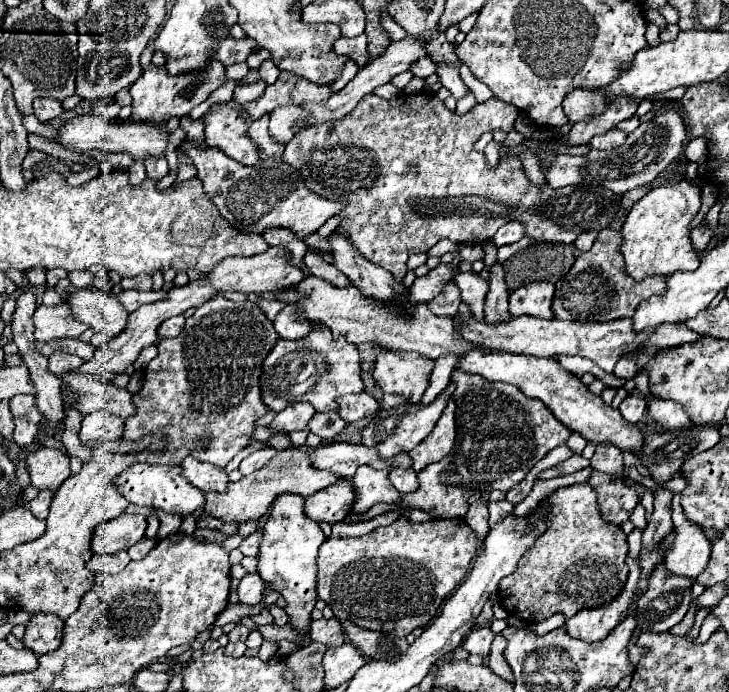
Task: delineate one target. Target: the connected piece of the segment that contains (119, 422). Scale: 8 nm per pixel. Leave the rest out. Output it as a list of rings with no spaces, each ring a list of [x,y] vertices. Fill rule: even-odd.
[[[92,411],[88,415],[84,415],[82,421],[82,429],[80,429],[80,443],[90,447],[94,445],[98,439],[120,439],[124,431],[124,419],[118,415],[110,415],[108,411]]]

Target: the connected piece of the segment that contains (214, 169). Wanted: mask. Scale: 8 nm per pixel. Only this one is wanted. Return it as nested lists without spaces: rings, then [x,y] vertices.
[[[196,147],[190,151],[190,159],[198,169],[196,177],[204,183],[206,195],[218,207],[220,215],[240,231],[262,233],[268,227],[288,227],[304,237],[346,207],[346,203],[330,201],[308,189],[300,173],[282,159],[264,157],[256,165],[242,165],[214,147],[206,147],[206,151],[198,151]]]

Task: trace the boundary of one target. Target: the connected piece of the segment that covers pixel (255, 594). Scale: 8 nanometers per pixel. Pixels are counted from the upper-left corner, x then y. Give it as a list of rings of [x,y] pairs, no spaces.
[[[252,573],[252,575],[246,575],[240,579],[238,583],[238,599],[240,603],[246,603],[246,605],[256,605],[262,597],[262,589],[264,589],[264,581],[258,573]]]

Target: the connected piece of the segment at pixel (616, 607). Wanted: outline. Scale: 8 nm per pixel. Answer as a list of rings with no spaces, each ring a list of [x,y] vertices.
[[[640,555],[638,557],[626,557],[626,565],[630,569],[628,579],[624,583],[624,589],[610,601],[600,607],[578,611],[574,617],[570,617],[564,627],[572,637],[580,637],[588,643],[596,639],[604,639],[606,631],[614,629],[622,615],[626,615],[630,603],[636,599],[636,587],[642,579],[642,567],[640,567]]]

